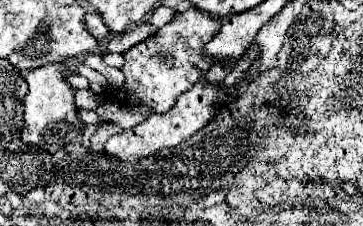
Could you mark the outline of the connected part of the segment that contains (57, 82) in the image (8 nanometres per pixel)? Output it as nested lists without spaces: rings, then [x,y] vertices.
[[[68,60],[51,63],[39,69],[31,69],[25,73],[25,81],[29,85],[29,93],[25,95],[25,117],[23,117],[23,131],[21,131],[21,141],[25,145],[37,145],[45,147],[45,151],[53,153],[59,147],[71,143],[79,133],[83,123],[77,117],[77,107],[73,101],[75,91],[67,83],[63,71],[67,69],[65,65],[69,64]]]

